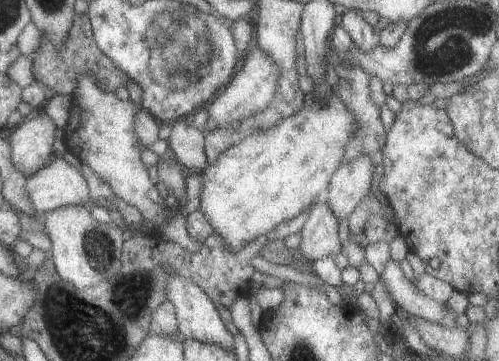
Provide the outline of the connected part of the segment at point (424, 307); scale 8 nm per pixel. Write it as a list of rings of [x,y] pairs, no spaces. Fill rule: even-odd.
[[[389,259],[380,274],[380,281],[390,293],[392,302],[398,310],[406,310],[442,328],[456,328],[456,316],[448,310],[446,303],[441,304],[420,293],[413,280],[408,280],[400,267],[400,262]]]

